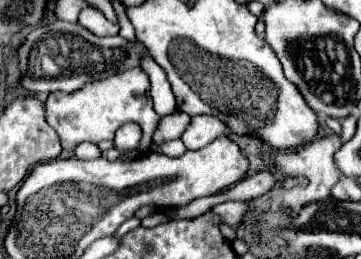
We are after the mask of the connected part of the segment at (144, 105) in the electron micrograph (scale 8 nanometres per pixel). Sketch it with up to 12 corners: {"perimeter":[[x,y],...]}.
{"perimeter":[[139,67],[75,93],[49,93],[47,123],[63,149],[143,129],[149,151],[161,117]]}

